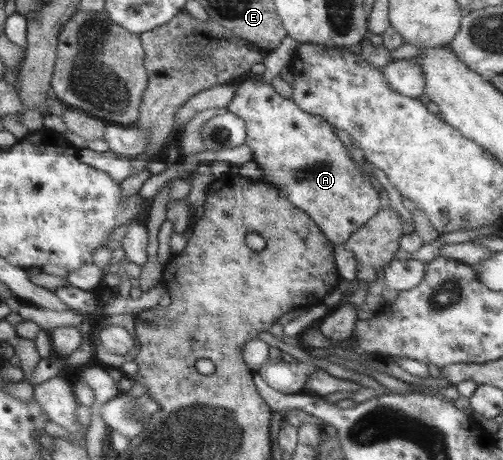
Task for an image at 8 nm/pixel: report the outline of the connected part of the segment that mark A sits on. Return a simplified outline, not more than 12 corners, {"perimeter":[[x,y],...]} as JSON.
{"perimeter":[[269,83],[224,111],[269,184],[334,245],[379,194],[333,128]]}

